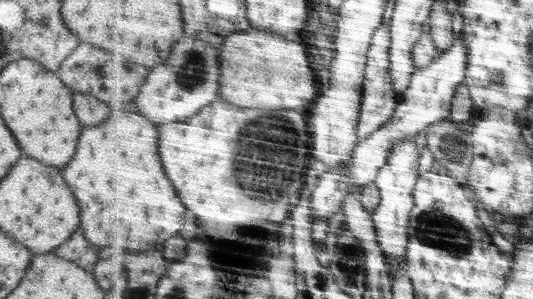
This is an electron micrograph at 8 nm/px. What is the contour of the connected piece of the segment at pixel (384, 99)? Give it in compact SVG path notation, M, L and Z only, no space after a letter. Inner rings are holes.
M383 24L374 35L373 45L369 52L369 65L367 66L367 81L365 84L365 100L361 112L361 129L358 137L368 139L372 134L385 127L400 104L400 94L397 93L396 83L393 82L391 50L393 46L393 31L390 26Z

